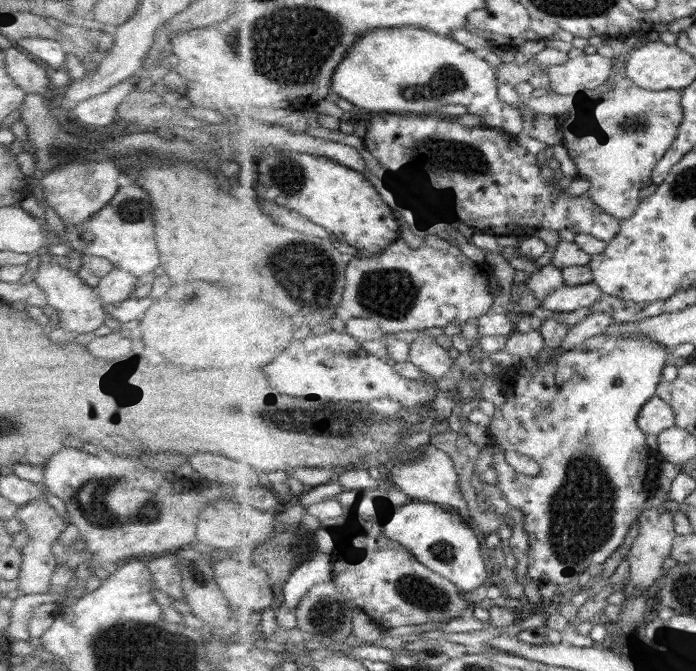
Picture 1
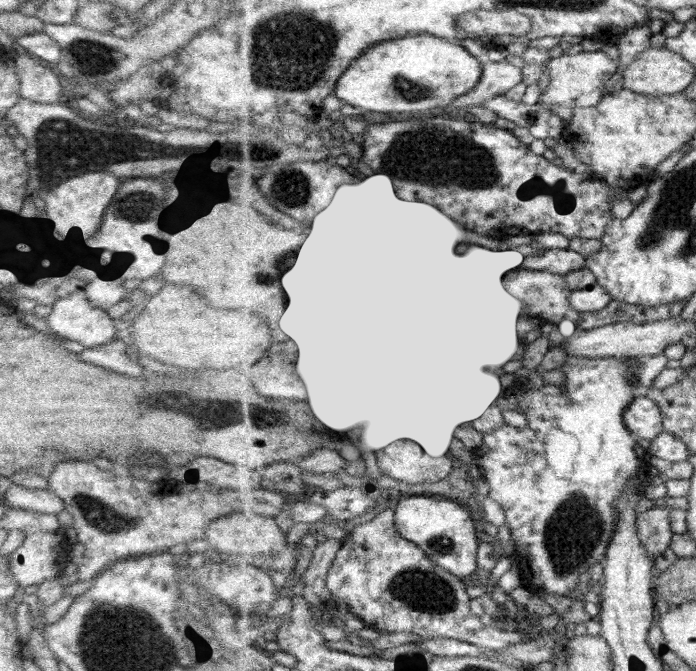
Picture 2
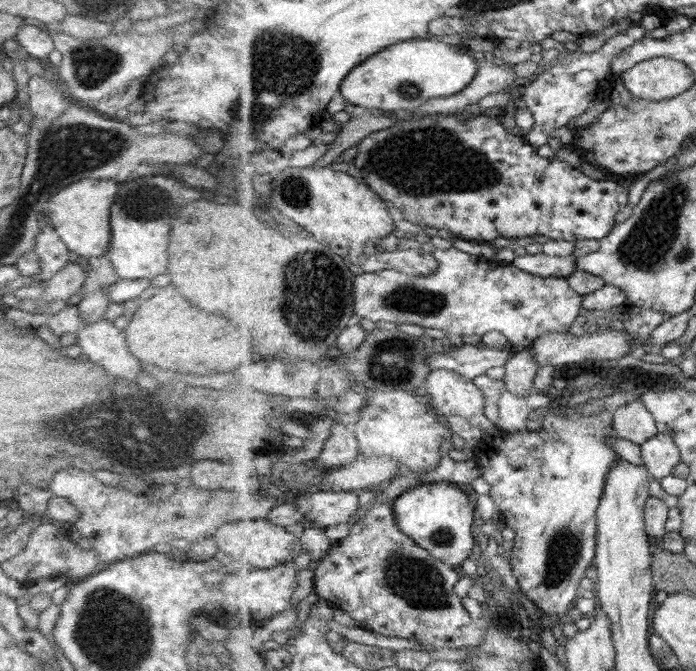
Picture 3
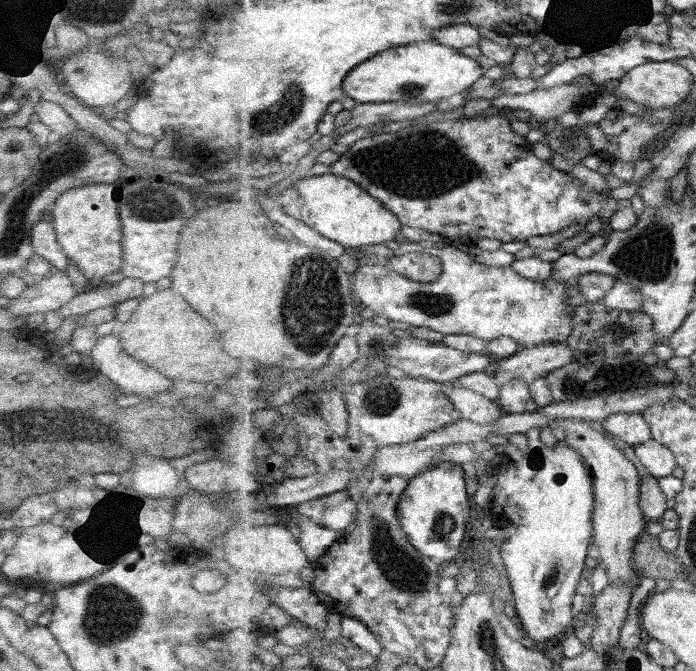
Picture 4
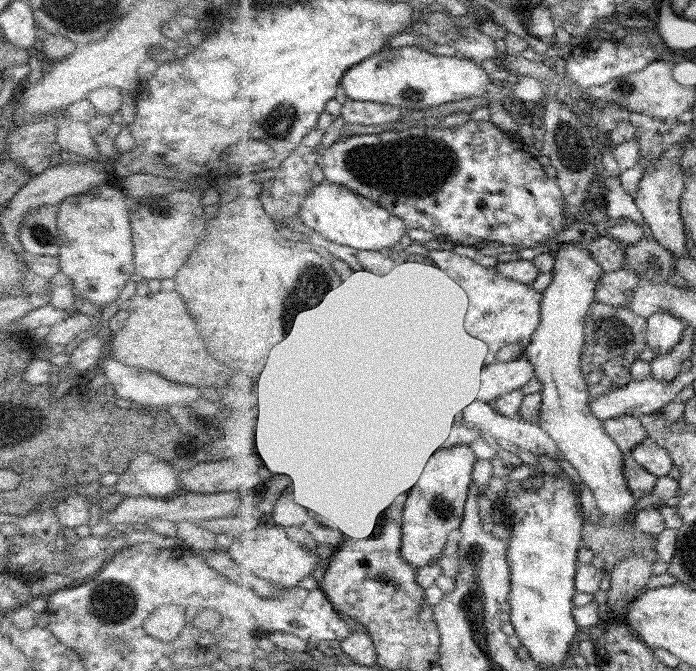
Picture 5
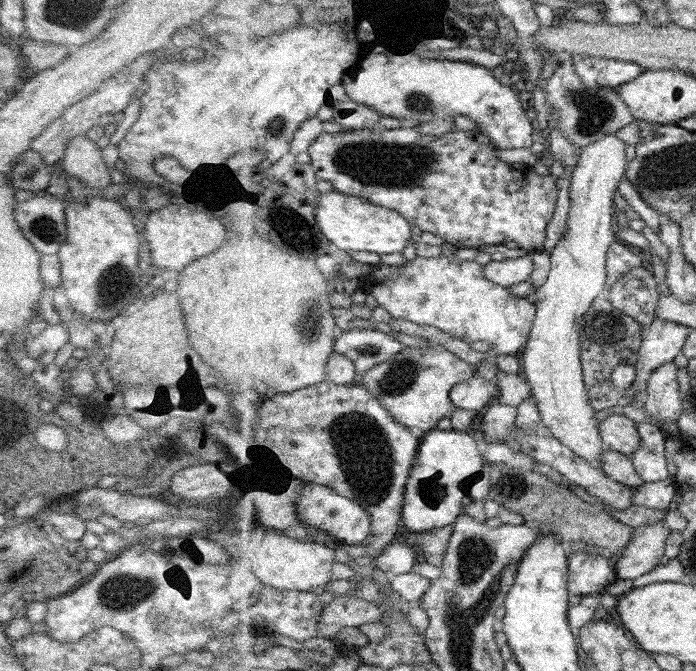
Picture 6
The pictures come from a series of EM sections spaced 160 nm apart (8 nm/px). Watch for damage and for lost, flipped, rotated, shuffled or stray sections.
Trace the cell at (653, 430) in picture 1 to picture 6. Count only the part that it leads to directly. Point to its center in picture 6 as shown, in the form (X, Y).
(622, 435)

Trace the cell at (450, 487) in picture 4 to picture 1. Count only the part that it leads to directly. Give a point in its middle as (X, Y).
(437, 535)

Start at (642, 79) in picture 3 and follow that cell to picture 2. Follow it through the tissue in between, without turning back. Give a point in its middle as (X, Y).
(657, 72)

